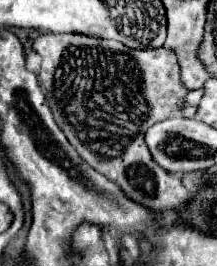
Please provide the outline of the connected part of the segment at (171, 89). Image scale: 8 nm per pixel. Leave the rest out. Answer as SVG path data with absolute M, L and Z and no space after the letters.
M41 34L33 42L33 50L43 58L39 82L45 88L45 100L49 102L57 126L65 132L79 156L105 178L117 182L127 198L149 208L151 212L181 212L191 198L189 190L179 178L167 174L153 162L143 140L149 126L181 110L181 100L187 90L181 86L175 54L165 48L131 50L117 40L103 40L83 34Z

